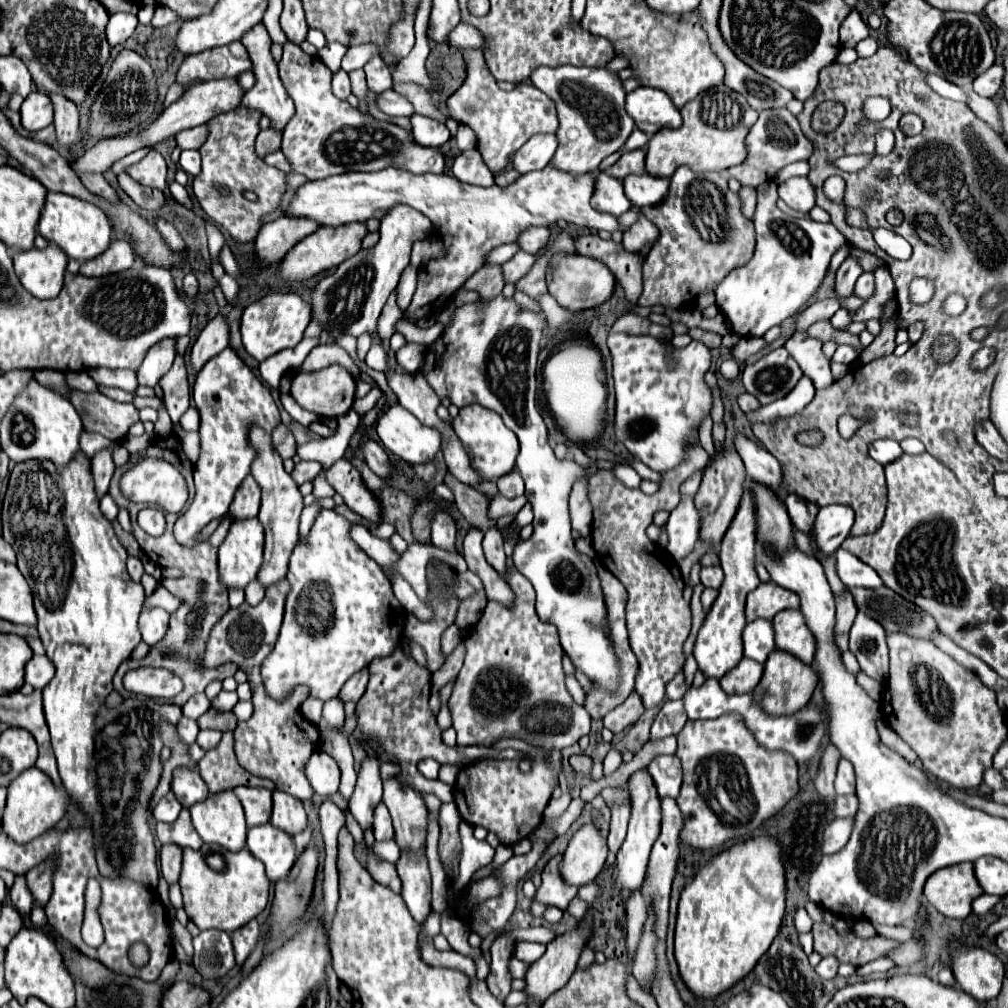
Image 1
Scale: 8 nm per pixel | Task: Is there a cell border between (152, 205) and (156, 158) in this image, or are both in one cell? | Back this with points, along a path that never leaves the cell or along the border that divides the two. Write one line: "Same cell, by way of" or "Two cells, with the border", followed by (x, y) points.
Two cells, with the border (124, 172), (127, 173), (129, 177), (136, 179), (137, 183), (140, 183), (141, 185), (147, 187), (158, 189), (159, 191), (166, 193)

